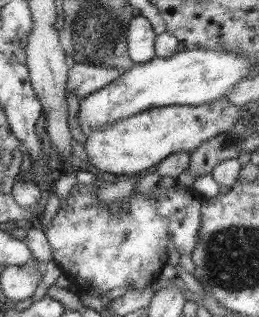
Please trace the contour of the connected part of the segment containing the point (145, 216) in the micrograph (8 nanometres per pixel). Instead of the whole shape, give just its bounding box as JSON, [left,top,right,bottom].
[44,178,204,298]

